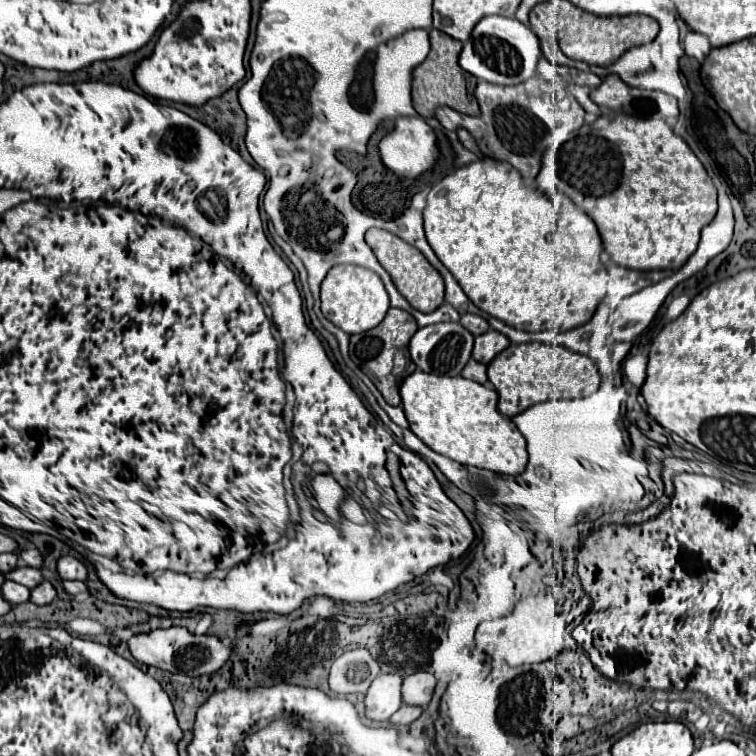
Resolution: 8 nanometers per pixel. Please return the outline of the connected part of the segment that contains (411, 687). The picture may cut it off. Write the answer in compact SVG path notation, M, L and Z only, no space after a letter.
M418 672L416 680L414 680L414 674L406 676L404 678L404 692L402 692L404 702L426 706L432 700L434 688L436 688L436 676L430 672Z

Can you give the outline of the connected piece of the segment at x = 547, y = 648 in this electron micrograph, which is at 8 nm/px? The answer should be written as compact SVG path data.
M546 592L520 600L514 612L504 618L482 622L476 630L476 644L490 658L500 658L506 660L510 666L520 666L556 658L564 650L564 634L566 634L566 622L556 612L556 602L552 594Z

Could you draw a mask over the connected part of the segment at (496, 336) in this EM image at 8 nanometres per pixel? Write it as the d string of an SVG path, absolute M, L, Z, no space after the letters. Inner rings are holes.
M488 330L486 334L476 336L476 340L474 340L474 350L472 350L472 358L478 360L478 362L482 362L482 364L488 364L488 362L492 362L492 358L494 358L496 354L500 354L506 346L510 346L510 340L508 340L504 334L496 332L496 330Z

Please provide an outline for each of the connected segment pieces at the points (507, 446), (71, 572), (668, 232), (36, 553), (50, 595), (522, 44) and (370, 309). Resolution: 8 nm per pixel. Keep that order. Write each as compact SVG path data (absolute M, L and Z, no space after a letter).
M416 370L408 378L404 378L400 386L402 396L402 408L410 422L410 430L430 448L434 448L438 454L448 456L464 466L476 466L486 468L498 474L522 474L528 464L528 450L524 436L516 430L516 424L502 416L498 412L498 394L494 388L488 388L484 384L478 384L474 380L466 380L464 376L432 376L426 372Z
M62 556L58 560L58 574L62 580L86 580L88 568L84 562L76 560L74 556Z
M608 114L608 116L600 116L598 122L594 124L586 124L580 130L576 130L574 138L564 142L556 152L548 152L544 158L544 166L540 170L540 174L536 176L536 184L542 192L562 192L566 194L576 206L580 206L598 226L602 242L604 242L604 250L610 254L610 258L624 266L624 268L634 268L634 270L678 270L698 248L700 242L700 230L712 222L712 218L716 216L718 210L718 202L716 202L716 188L708 176L708 172L704 170L702 162L694 156L694 152L688 148L688 144L672 132L672 128L666 124L664 118L660 118L660 114L654 116L638 117L628 116L628 114Z
M34 546L24 548L24 550L20 552L20 558L22 558L22 562L24 562L26 566L32 566L32 568L40 568L40 566L44 564L42 552L40 552L38 548L34 548Z
M42 582L42 584L38 584L38 586L32 590L30 600L32 600L34 604L44 606L44 604L50 604L50 602L52 602L56 596L58 596L56 588L54 588L50 582Z
M486 16L474 26L472 36L464 42L464 50L460 54L460 66L480 80L500 86L510 86L526 82L532 76L536 76L540 54L542 54L540 40L528 26L518 22L516 18Z
M334 266L320 286L320 300L324 318L328 318L346 334L360 334L372 330L384 320L390 308L388 292L378 274L360 266Z

